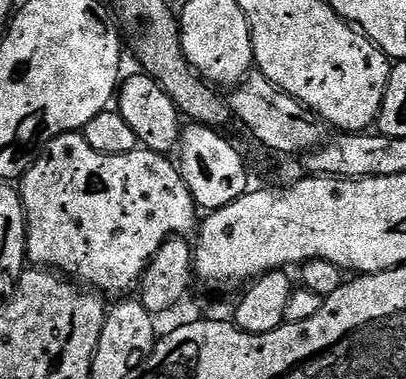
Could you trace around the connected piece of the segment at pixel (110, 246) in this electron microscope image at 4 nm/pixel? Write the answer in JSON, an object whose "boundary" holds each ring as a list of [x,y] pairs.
{"boundary":[[[81,132],[53,138],[33,161],[33,167],[19,179],[25,209],[26,259],[37,268],[48,268],[65,276],[77,274],[78,283],[102,295],[128,295],[132,291],[129,289],[140,283],[146,264],[167,239],[192,235],[199,226],[199,207],[180,169],[169,160],[166,155],[144,148],[127,152],[127,156],[103,156],[103,152],[95,152],[87,144]]]}

